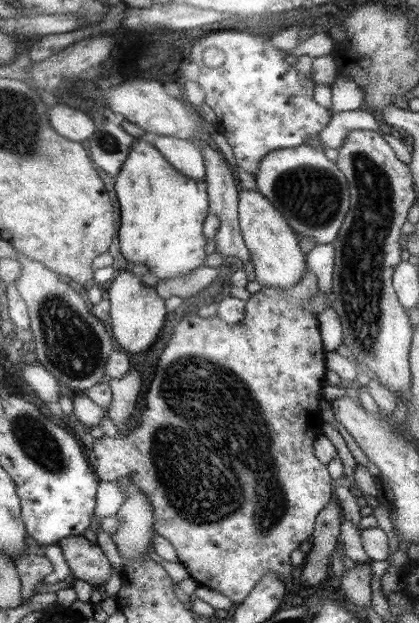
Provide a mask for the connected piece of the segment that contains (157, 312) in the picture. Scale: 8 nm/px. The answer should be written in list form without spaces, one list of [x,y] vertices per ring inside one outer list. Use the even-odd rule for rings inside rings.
[[[126,267],[118,271],[104,292],[110,305],[108,316],[111,319],[113,339],[130,358],[135,358],[136,354],[147,351],[153,345],[153,341],[159,337],[159,331],[163,330],[163,319],[167,312],[163,299],[155,294],[153,287],[145,287],[141,282],[141,276],[131,273],[129,267]]]

